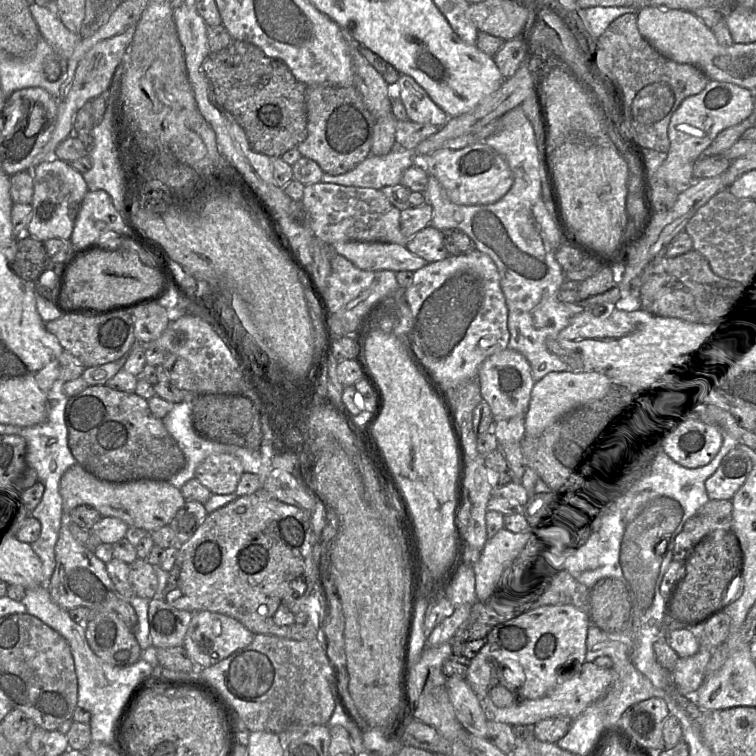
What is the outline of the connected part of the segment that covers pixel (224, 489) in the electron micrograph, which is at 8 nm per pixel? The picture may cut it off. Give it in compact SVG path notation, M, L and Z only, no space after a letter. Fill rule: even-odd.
M220 453L208 456L199 464L194 478L214 495L229 495L235 493L243 474L238 458Z

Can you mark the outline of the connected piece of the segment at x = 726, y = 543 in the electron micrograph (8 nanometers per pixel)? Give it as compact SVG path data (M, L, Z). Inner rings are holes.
M716 529L709 533L688 557L686 578L668 608L668 615L681 623L688 623L698 621L722 607L729 589L737 579L741 579L742 560L741 548L733 531Z

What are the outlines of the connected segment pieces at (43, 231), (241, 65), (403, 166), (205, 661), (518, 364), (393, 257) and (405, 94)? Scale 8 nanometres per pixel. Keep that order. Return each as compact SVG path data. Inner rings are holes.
M54 158L32 169L32 175L34 193L31 204L31 220L27 234L41 242L53 238L69 240L80 205L88 192L88 187L82 174L77 172L69 163Z
M232 40L231 44L216 53L209 53L203 62L203 70L210 85L210 100L216 105L220 106L229 112L243 128L251 148L270 157L281 157L288 150L297 147L307 137L307 110L306 110L306 85L299 82L289 67L281 60L268 57L257 46L242 40Z
M397 147L382 156L368 155L351 170L340 174L324 173L321 181L343 186L355 186L382 190L386 186L401 183L403 172L421 162L415 150Z
M209 611L191 613L193 613L192 619L182 647L185 649L187 656L199 668L209 667L229 657L236 651L250 645L255 637L255 634L243 624L229 616Z
M507 347L490 355L480 365L477 378L483 400L491 408L496 421L507 420L513 417L523 417L525 415L535 381L532 377L529 362L520 352Z
M347 241L330 244L335 252L366 271L415 272L428 262L395 243Z
M402 75L397 81L398 95L410 121L443 127L450 119L427 92L410 76Z

